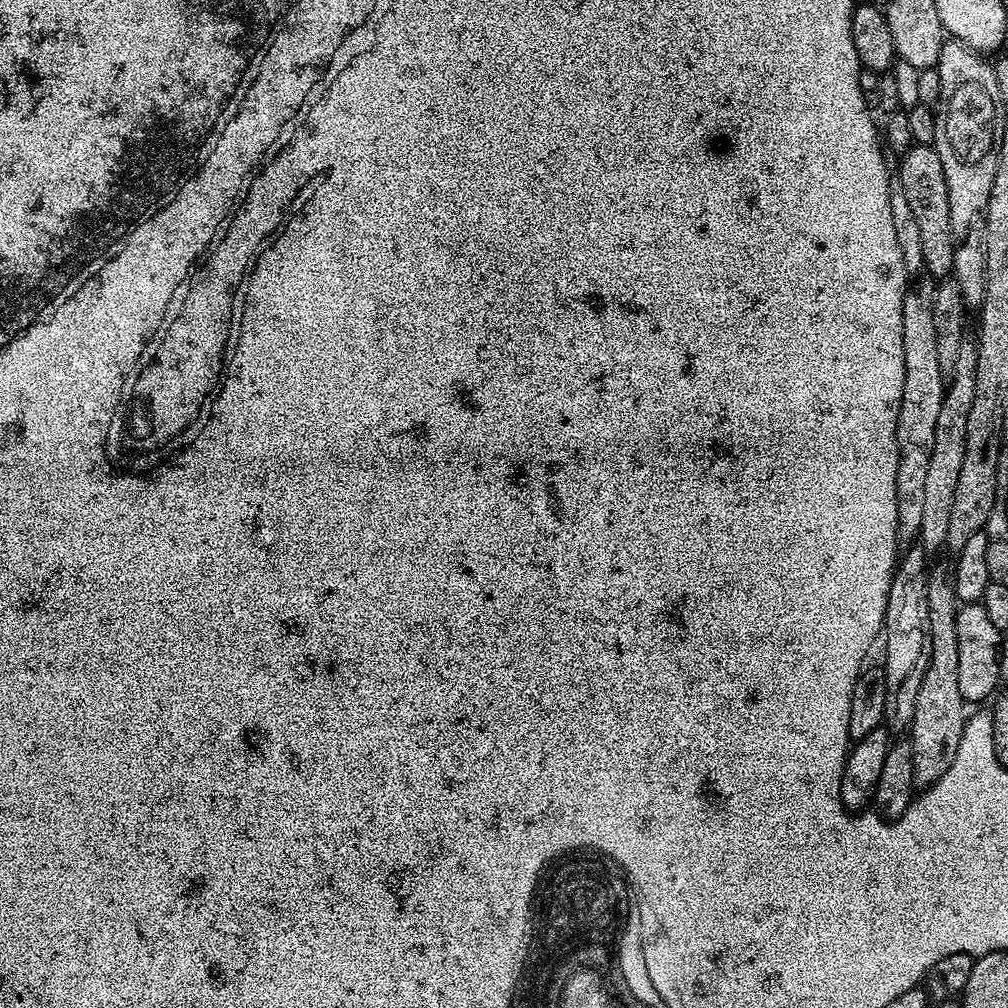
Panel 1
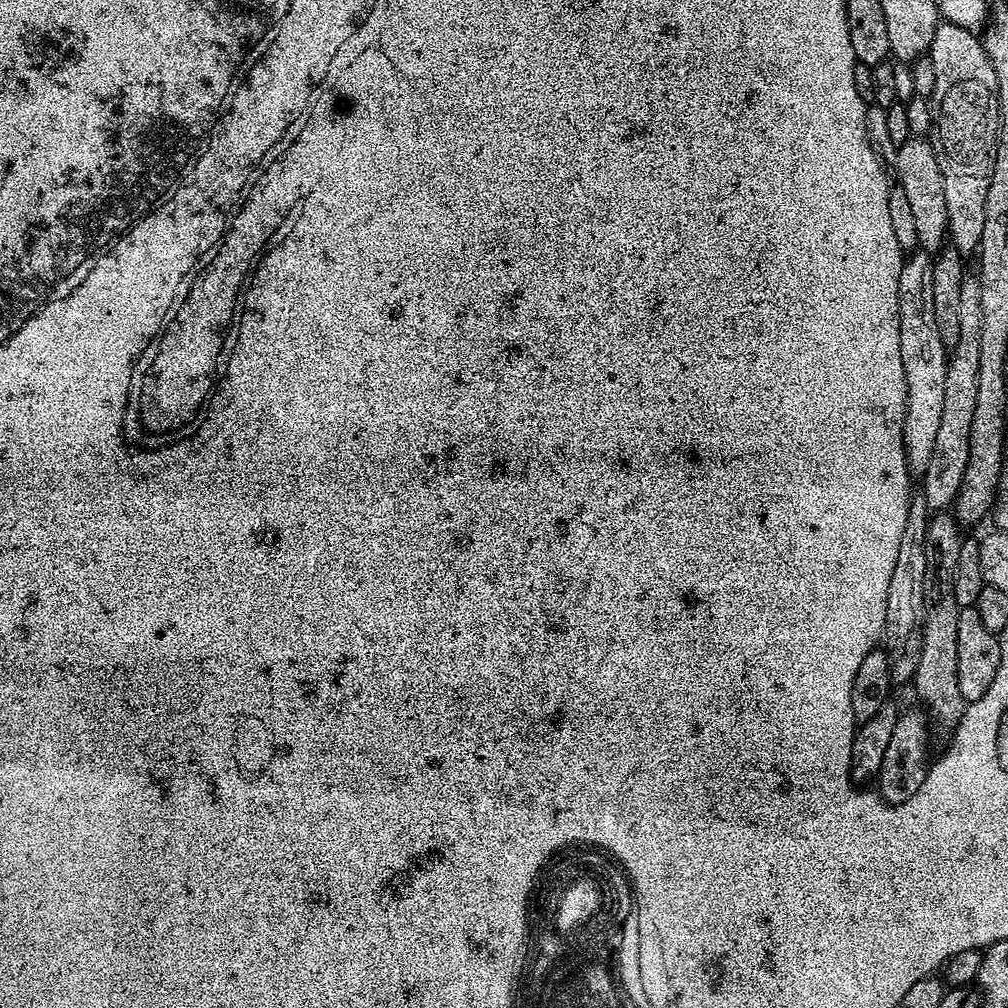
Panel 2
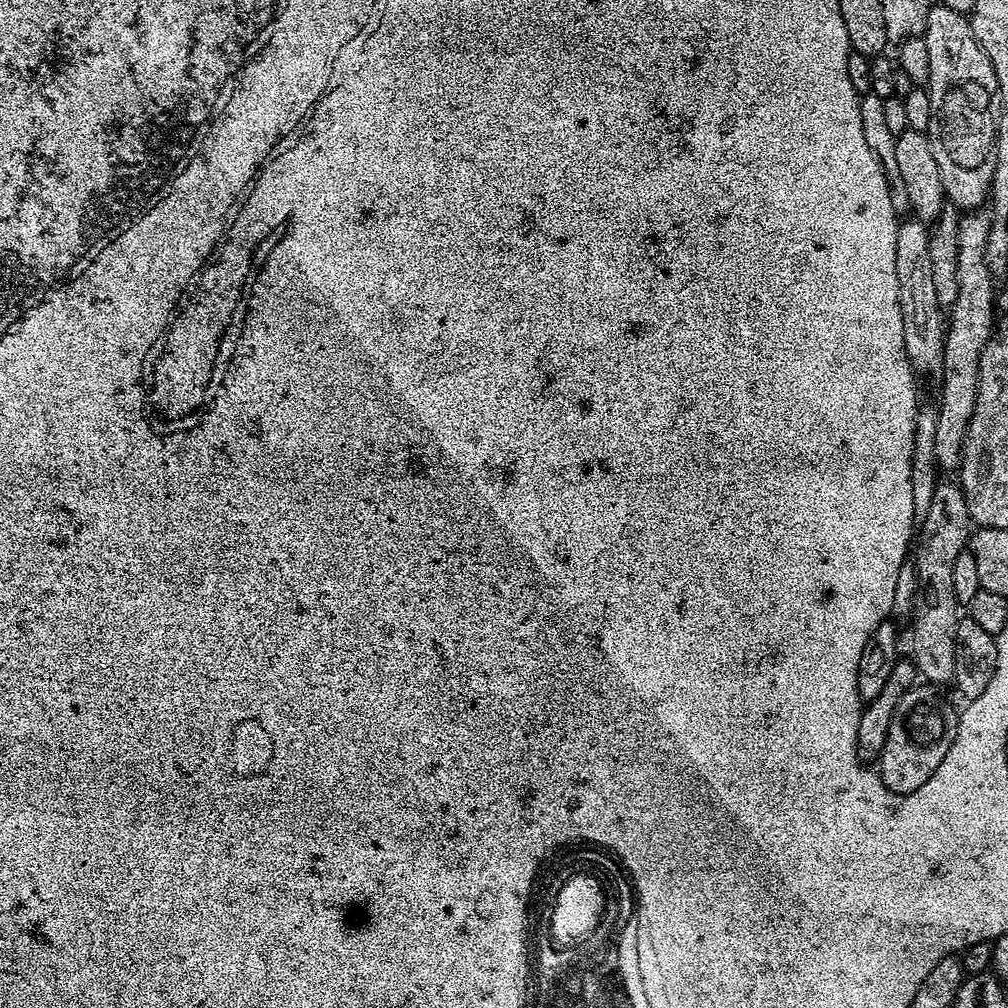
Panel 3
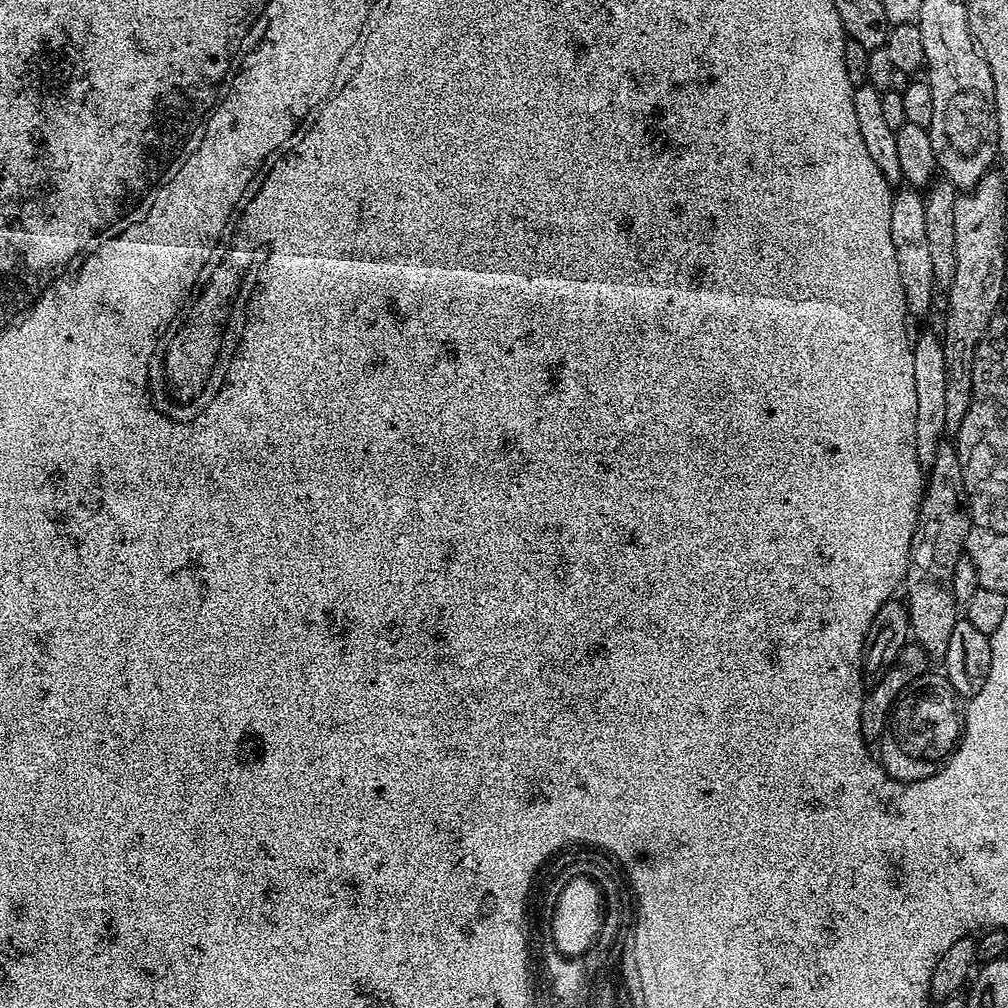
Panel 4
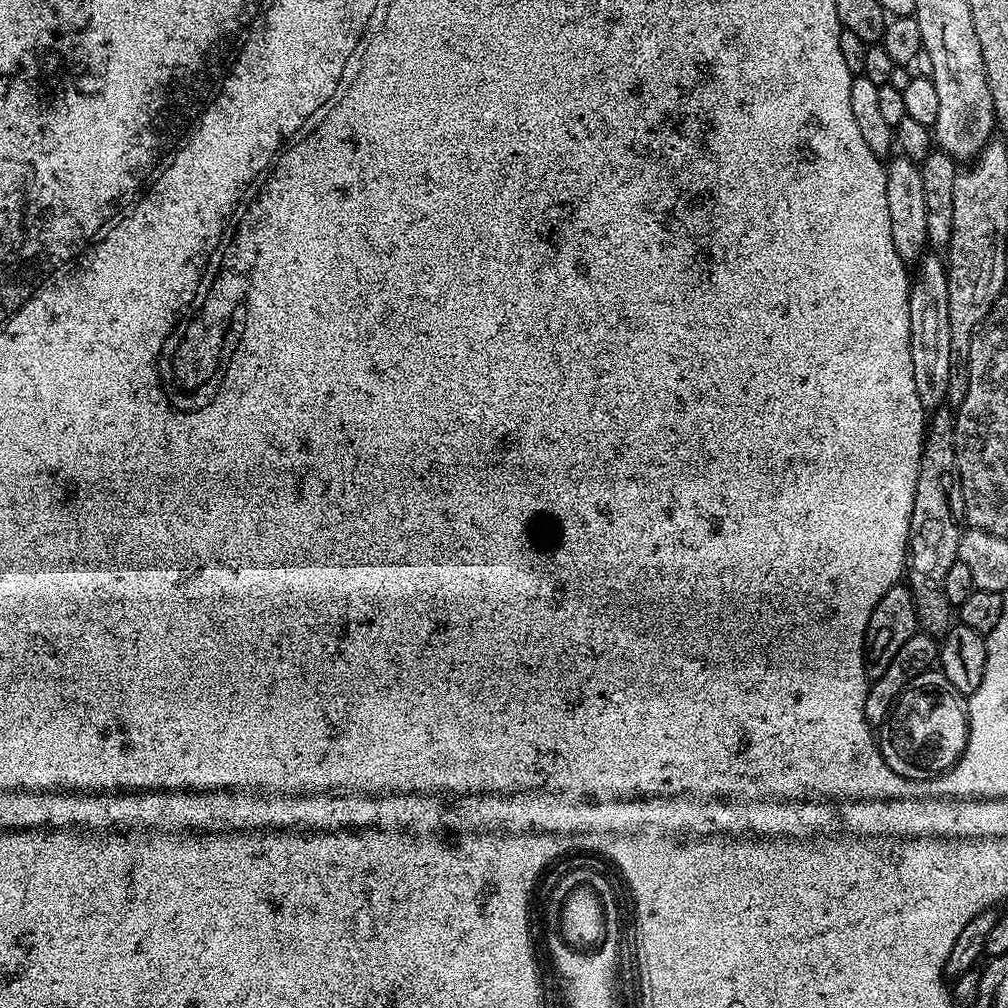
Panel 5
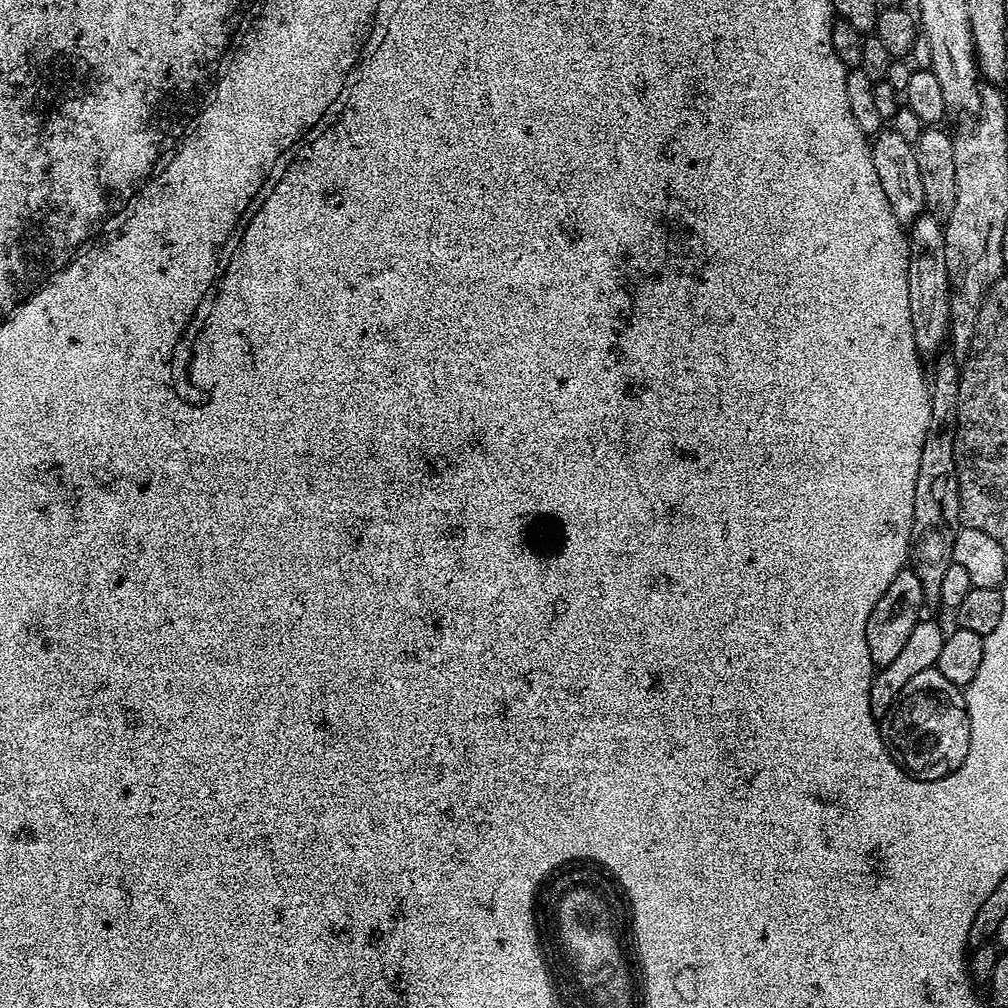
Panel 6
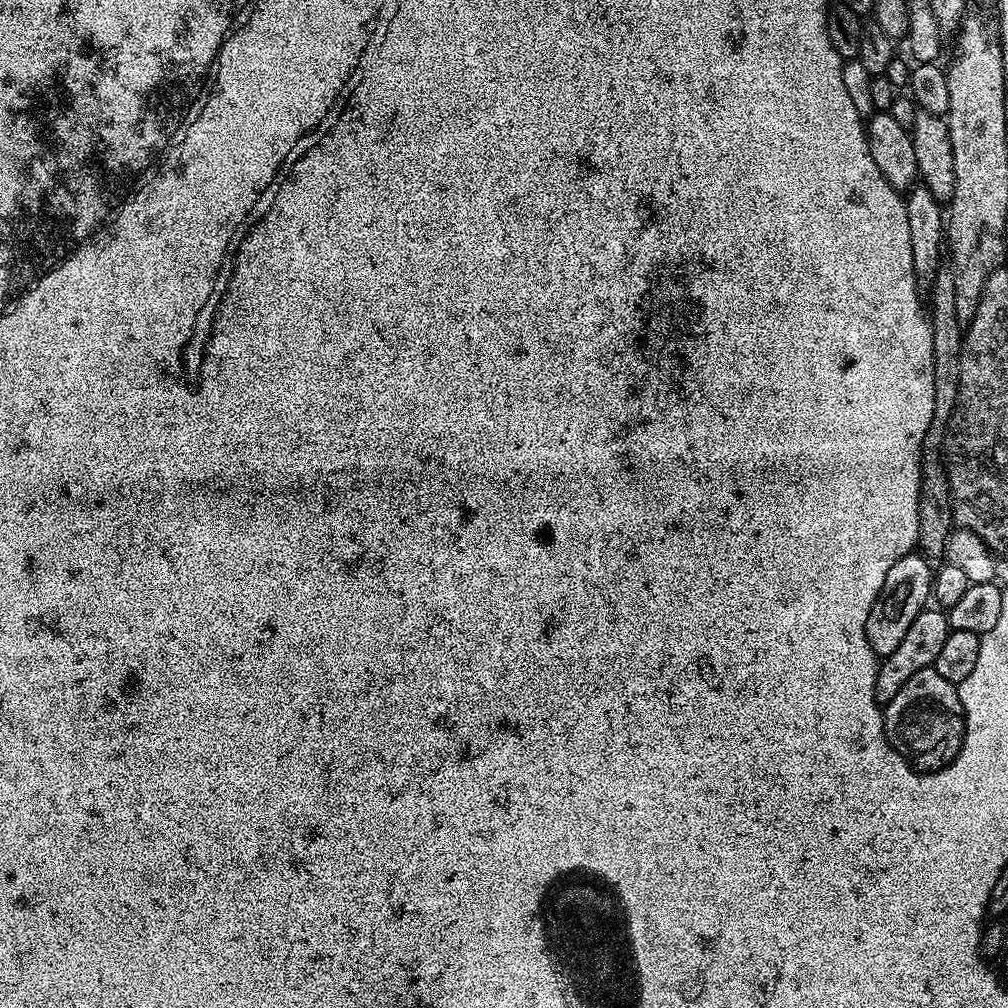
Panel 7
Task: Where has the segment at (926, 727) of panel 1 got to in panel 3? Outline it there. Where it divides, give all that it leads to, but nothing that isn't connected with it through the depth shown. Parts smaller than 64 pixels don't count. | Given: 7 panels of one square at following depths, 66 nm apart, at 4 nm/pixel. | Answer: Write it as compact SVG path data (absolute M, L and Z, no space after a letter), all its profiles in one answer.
M952 482L952 484L937 483L934 498L930 502L930 510L926 510L926 518L919 521L918 524L918 543L914 548L916 601L912 603L910 613L910 621L912 620L912 653L910 653L910 659L915 664L917 673L933 686L951 685L956 679L954 674L956 635L962 619L962 605L954 594L954 558L958 558L958 554L965 552L969 544L970 517L968 514L968 499L964 497L964 489L956 482Z

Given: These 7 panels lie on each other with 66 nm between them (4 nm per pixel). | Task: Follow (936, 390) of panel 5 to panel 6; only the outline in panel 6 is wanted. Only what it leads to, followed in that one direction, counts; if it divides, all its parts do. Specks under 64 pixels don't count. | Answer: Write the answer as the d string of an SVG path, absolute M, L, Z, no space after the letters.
M921 214L912 221L908 239L908 281L910 282L910 322L914 326L914 340L921 357L932 358L941 351L952 320L951 282L946 266L946 238L939 219Z

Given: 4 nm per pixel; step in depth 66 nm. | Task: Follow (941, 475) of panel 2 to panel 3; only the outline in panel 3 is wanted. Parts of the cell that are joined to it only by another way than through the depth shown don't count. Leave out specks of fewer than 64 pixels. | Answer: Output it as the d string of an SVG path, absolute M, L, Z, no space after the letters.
M972 210L960 216L958 230L958 298L946 316L944 366L940 380L940 404L936 408L934 458L937 469L959 469L964 454L964 435L978 398L980 359L986 342L992 336L992 306L996 302L994 277L986 262L986 242L990 238L992 217L987 211Z

